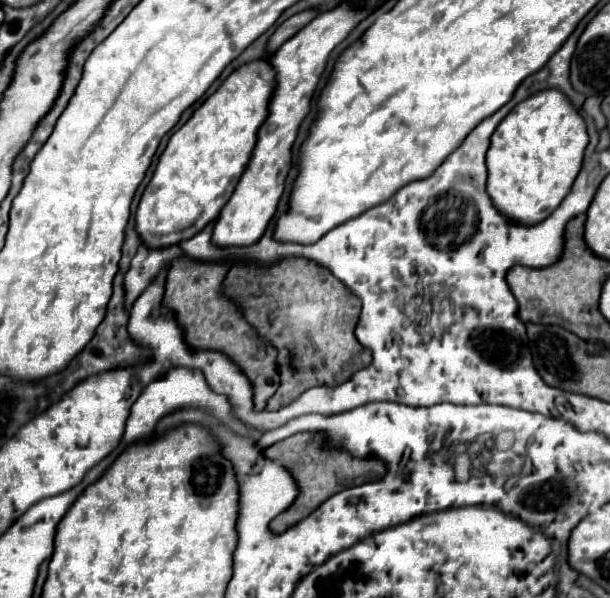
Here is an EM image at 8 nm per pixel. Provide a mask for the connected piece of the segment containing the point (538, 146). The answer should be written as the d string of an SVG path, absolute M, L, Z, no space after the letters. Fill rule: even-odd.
M543 90L523 100L491 136L487 152L487 194L511 222L533 226L543 222L569 194L589 142L585 120L557 90Z

